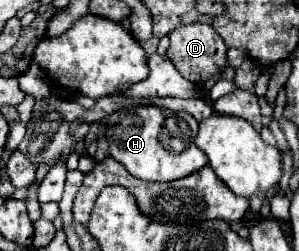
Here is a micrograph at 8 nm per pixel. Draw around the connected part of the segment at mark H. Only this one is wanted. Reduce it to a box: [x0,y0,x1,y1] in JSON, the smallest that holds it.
[107,105,207,181]

